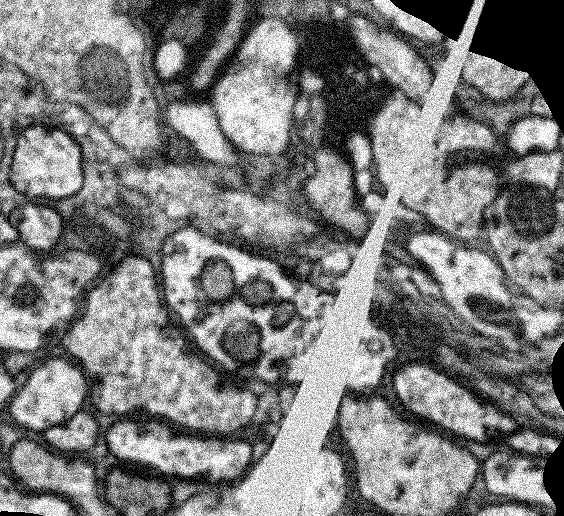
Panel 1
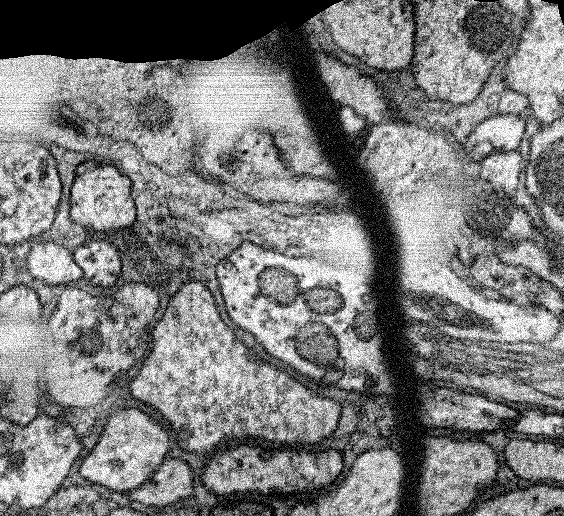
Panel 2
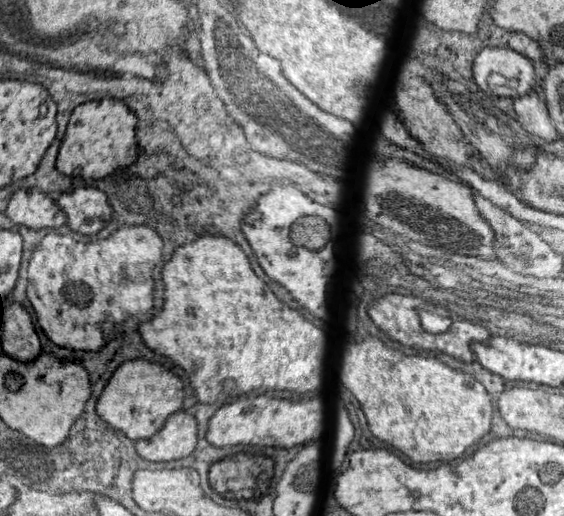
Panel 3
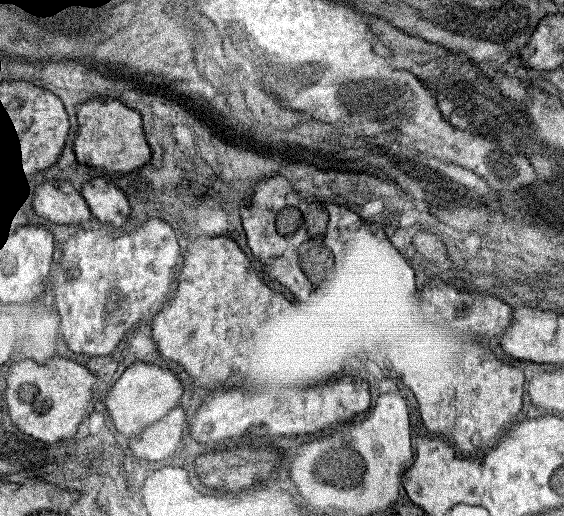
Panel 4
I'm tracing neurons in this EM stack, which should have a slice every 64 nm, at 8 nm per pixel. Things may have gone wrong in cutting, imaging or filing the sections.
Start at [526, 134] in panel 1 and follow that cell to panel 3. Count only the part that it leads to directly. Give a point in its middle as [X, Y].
[504, 61]

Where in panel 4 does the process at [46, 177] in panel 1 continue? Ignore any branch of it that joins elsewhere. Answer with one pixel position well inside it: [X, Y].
[111, 139]

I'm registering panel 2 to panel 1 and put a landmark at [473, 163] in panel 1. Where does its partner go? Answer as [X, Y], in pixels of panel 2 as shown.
[432, 178]

